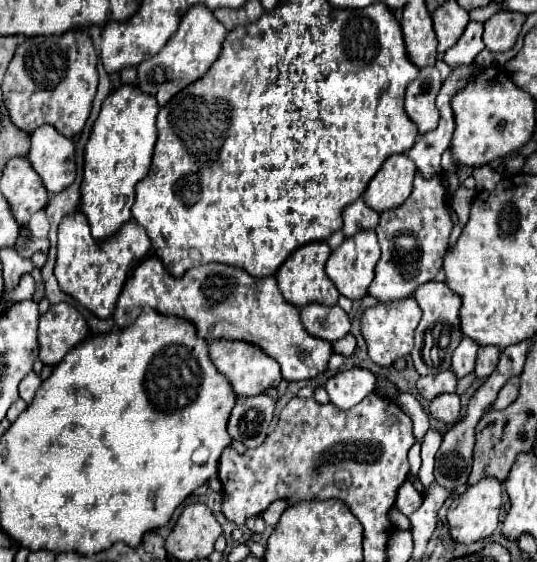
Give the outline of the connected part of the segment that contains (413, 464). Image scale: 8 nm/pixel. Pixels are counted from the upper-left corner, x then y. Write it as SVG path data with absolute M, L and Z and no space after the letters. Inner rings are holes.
M416 441L414 447L410 449L408 453L408 461L410 461L410 475L418 475L418 469L420 469L420 443Z

